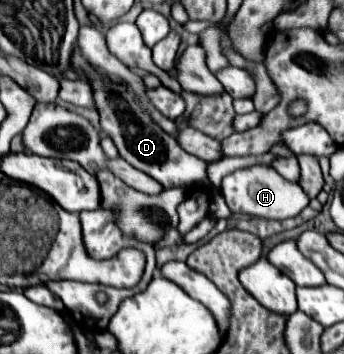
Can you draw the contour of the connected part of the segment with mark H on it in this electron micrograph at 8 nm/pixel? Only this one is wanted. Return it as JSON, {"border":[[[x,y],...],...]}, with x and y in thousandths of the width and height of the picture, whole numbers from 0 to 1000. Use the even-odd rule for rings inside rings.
{"border":[[[727,469],[680,480],[645,508],[645,548],[674,605],[721,605],[738,616],[785,616],[785,621],[855,616],[901,571],[890,542],[860,514],[826,508],[791,469]]]}

